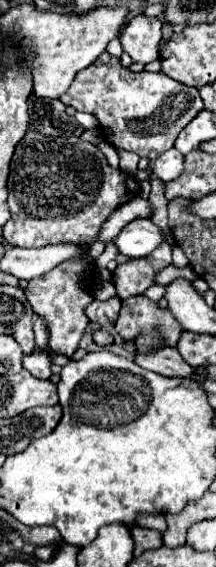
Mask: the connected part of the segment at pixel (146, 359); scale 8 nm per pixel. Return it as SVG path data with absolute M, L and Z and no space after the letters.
M162 348L154 354L136 354L136 364L170 378L192 378L194 368L188 366L176 348Z

